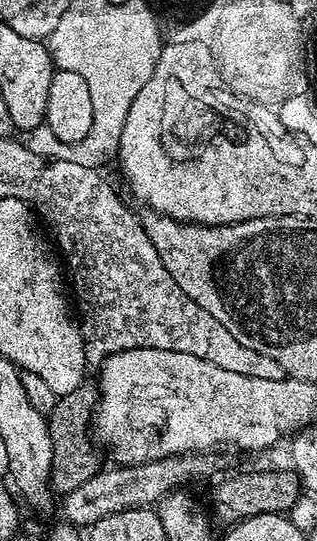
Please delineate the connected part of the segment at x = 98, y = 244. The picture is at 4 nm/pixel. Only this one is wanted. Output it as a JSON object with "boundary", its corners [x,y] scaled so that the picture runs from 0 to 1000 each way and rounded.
{"boundary":[[[192,294],[167,305],[142,303],[129,311],[107,359],[110,392],[158,431],[164,421],[161,436],[170,440],[174,458],[221,514],[221,534],[246,573],[252,617],[265,623],[268,662],[281,669],[315,671],[356,652],[413,645],[508,645],[644,660],[713,686],[751,686],[751,693],[893,704],[902,695],[896,682],[877,678],[877,671],[852,664],[852,656],[826,656],[814,649],[795,649],[789,641],[763,641],[763,634],[751,634],[751,627],[738,627],[738,619],[726,619],[726,612],[713,612],[713,604],[700,604],[700,597],[688,597],[688,590],[675,590],[662,575],[637,575],[637,567],[625,567],[625,560],[612,560],[612,553],[599,553],[599,545],[587,545],[587,538],[574,538],[574,530],[549,523],[536,501],[524,501],[445,410],[416,403],[413,390],[379,373],[363,353],[315,323],[284,309]]]}

